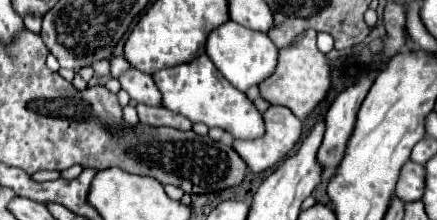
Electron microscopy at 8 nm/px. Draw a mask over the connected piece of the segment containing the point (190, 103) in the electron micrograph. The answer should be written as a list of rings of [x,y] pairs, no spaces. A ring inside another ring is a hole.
[[[200,55],[198,59],[162,69],[152,75],[156,87],[162,93],[164,107],[170,109],[172,113],[188,117],[192,123],[204,123],[208,127],[220,127],[226,133],[232,135],[232,139],[258,139],[266,133],[262,113],[256,109],[256,105],[248,99],[246,93],[234,89],[222,73],[214,67],[208,55]]]

